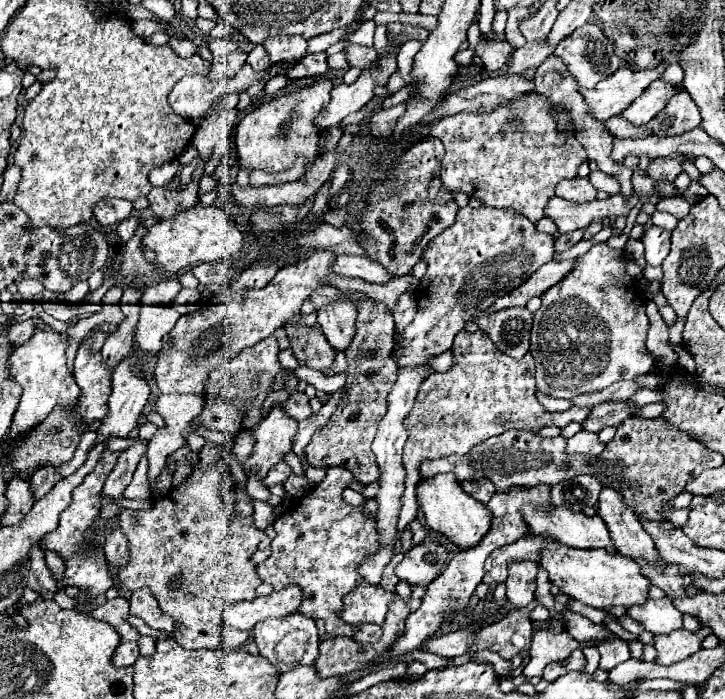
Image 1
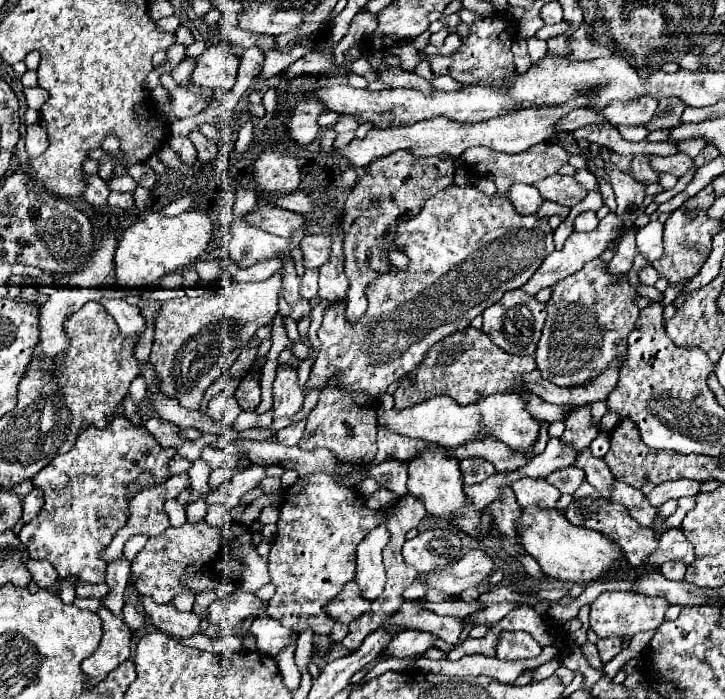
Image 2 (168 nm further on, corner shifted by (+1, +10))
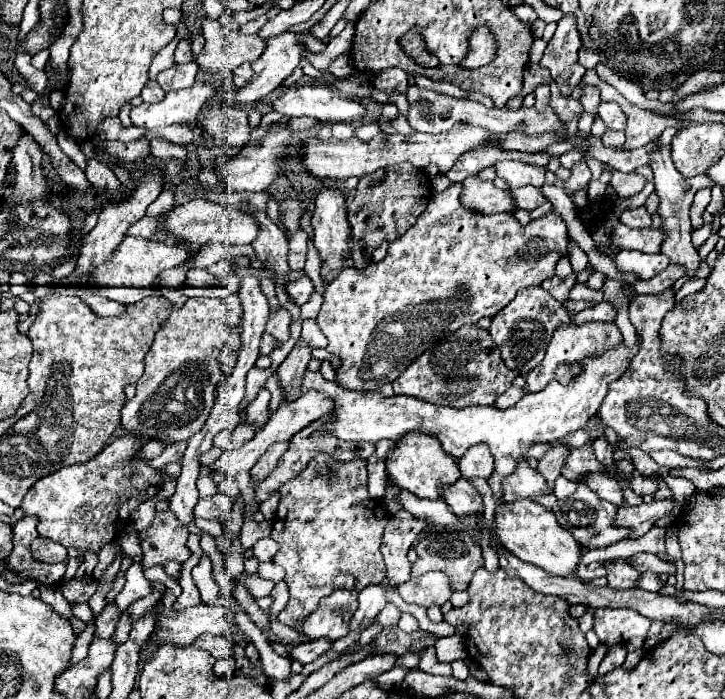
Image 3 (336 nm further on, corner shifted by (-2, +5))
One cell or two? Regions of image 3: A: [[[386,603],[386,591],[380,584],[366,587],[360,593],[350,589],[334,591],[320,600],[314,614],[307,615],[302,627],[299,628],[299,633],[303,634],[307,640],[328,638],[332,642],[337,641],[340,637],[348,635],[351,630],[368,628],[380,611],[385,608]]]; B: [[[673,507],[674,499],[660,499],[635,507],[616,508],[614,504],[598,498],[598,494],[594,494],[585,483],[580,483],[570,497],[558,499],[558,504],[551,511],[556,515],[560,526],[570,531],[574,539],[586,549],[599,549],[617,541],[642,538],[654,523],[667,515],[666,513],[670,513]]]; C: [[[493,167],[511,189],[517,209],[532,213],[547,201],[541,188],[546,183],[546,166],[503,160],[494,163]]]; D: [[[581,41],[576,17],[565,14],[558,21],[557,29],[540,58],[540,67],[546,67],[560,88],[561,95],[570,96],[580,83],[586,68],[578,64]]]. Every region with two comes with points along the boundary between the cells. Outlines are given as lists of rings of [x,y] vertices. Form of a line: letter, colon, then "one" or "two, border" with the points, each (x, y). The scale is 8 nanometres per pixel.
A: two, border (359, 593), (357, 595), (357, 607), (349, 623), (350, 630)
B: two, border (617, 508), (613, 523), (617, 526), (625, 526), (630, 531), (629, 539)
C: two, border (540, 187), (526, 184), (511, 190)
D: one

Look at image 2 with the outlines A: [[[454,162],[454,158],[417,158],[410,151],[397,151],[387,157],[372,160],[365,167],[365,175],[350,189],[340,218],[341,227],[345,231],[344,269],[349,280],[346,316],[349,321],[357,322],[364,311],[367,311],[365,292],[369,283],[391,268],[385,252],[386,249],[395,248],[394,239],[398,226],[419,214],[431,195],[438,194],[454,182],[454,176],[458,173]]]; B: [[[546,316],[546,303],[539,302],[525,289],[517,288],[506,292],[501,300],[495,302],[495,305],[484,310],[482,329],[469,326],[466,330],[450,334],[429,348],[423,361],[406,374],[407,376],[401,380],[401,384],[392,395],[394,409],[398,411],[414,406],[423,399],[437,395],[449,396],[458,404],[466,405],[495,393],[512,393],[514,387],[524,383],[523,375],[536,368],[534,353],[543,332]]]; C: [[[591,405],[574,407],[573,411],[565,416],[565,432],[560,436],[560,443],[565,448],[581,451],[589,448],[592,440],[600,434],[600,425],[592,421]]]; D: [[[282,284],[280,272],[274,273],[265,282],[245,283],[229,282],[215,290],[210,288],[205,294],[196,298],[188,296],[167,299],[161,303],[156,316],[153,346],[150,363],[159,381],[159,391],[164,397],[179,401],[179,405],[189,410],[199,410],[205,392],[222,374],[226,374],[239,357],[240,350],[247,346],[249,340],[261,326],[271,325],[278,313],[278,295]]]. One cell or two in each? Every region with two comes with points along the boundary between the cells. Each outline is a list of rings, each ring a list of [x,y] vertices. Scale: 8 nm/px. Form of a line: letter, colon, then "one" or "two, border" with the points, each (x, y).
A: one
B: two, border (482, 328), (482, 331), (506, 353), (516, 356), (531, 355), (533, 357)
C: one
D: one

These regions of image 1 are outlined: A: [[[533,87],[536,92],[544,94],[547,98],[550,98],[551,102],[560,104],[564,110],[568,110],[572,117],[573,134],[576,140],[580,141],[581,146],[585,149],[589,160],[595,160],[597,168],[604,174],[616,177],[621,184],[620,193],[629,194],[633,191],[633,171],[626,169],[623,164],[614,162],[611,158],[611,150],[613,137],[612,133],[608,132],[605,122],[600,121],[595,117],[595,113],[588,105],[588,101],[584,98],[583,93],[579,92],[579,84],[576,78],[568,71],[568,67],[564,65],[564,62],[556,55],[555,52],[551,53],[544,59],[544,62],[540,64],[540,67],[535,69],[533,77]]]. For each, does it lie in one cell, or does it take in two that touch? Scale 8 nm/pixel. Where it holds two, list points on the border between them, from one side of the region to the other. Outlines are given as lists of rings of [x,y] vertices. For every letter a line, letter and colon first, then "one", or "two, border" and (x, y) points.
A: one

